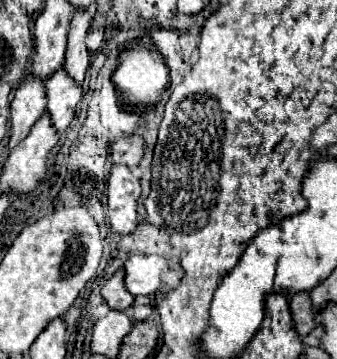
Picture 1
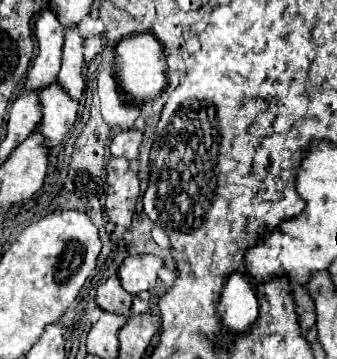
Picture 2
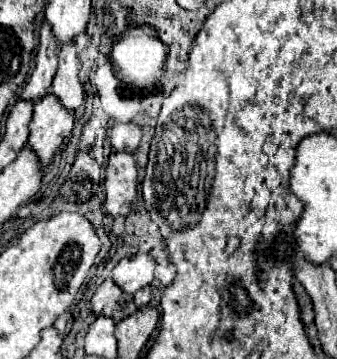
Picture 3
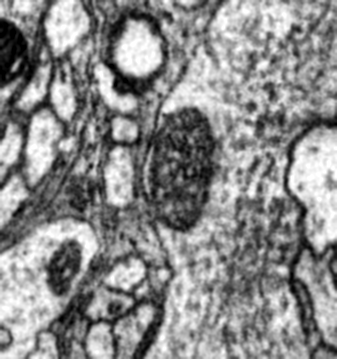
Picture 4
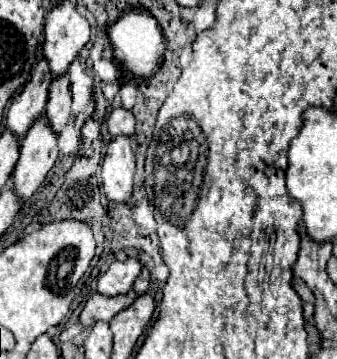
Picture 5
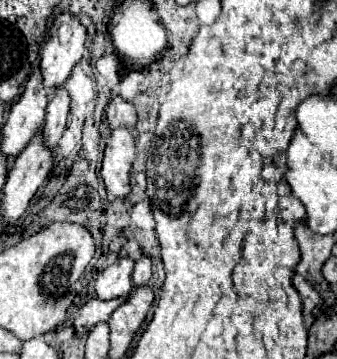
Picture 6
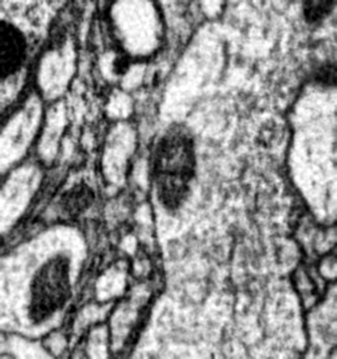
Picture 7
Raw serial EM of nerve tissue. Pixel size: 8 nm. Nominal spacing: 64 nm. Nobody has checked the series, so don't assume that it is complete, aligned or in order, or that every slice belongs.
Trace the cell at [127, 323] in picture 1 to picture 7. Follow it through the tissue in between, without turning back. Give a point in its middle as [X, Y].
[97, 342]

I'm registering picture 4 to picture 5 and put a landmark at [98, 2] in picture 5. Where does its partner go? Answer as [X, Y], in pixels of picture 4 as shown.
[98, 2]

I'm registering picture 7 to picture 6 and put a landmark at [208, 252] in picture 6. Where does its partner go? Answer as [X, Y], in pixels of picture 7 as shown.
[208, 252]

